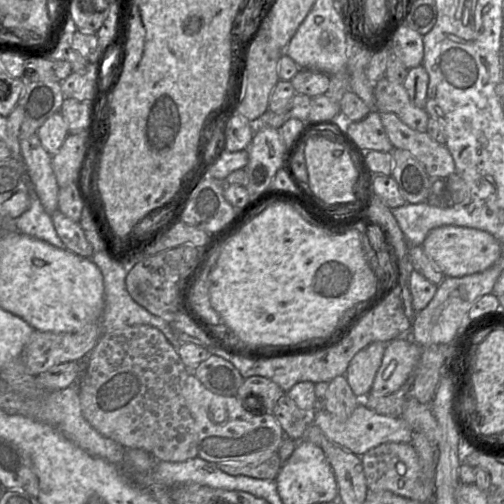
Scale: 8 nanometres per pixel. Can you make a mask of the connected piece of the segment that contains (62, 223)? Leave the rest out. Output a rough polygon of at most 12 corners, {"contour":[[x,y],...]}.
{"contour":[[60,211],[51,219],[67,250],[84,258],[94,249],[79,222]]}

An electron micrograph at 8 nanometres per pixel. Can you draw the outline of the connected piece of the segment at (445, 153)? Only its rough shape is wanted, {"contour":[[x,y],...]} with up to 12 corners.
{"contour":[[393,113],[380,118],[394,148],[409,151],[431,178],[455,163],[446,145]]}

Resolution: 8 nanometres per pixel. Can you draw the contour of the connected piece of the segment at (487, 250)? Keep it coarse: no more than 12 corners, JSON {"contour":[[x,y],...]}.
{"contour":[[431,230],[422,247],[445,277],[483,272],[502,252],[492,234]]}

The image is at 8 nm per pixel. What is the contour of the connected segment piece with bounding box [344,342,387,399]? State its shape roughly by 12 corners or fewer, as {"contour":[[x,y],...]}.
{"contour":[[371,343],[344,376],[359,399],[370,393],[387,343]]}

